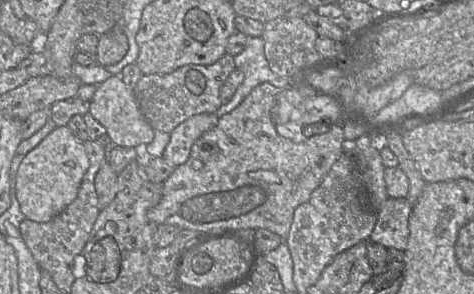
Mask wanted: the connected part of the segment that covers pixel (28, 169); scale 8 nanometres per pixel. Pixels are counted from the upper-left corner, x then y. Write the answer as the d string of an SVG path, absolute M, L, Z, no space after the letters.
M58 126L23 159L16 176L16 195L27 219L44 223L52 220L70 205L78 195L82 179L90 166L84 142L78 140L68 126Z

